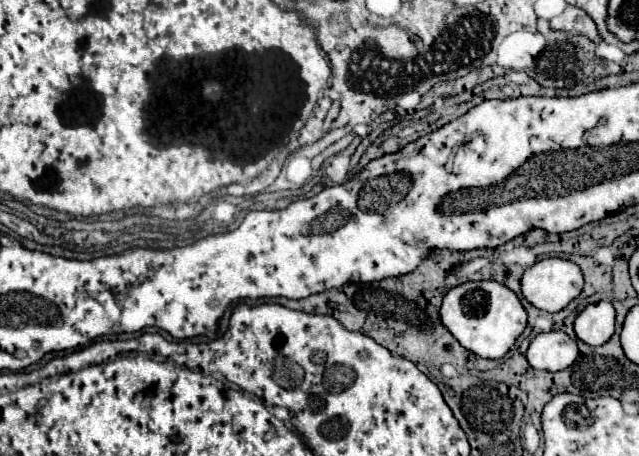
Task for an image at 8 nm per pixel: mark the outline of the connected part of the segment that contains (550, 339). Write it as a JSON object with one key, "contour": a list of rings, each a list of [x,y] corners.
{"contour":[[[561,330],[537,334],[527,350],[527,360],[537,370],[559,372],[569,368],[579,356],[577,342]]]}

